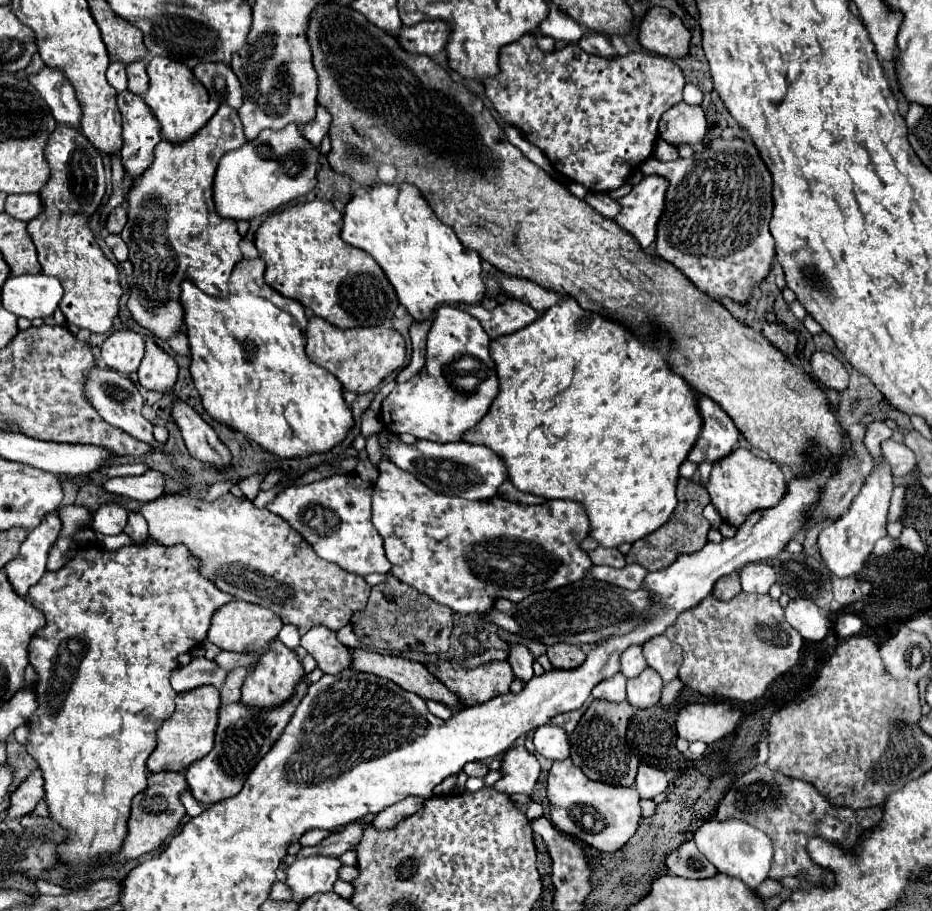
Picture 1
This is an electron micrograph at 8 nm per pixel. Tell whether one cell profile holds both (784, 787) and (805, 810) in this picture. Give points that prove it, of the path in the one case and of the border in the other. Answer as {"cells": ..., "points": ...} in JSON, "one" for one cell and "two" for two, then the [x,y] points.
{"cells":"one","points":[[803,811]]}

